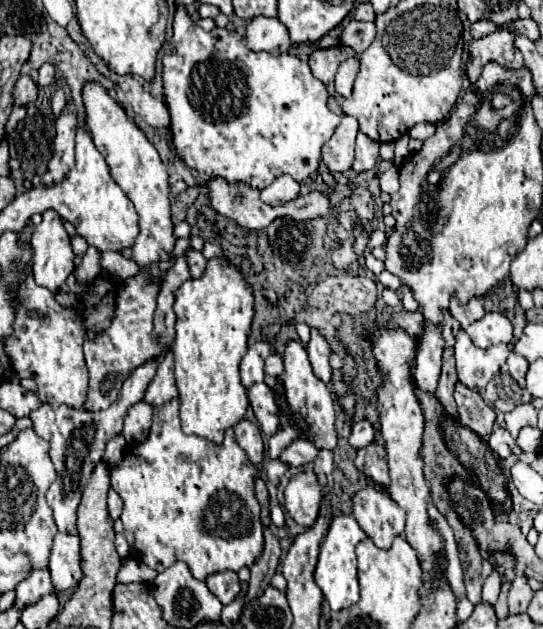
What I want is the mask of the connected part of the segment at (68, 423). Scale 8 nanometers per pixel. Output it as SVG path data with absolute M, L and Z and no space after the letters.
M150 360L142 366L138 366L134 370L134 376L130 376L124 382L124 386L118 394L118 400L106 410L82 414L82 410L74 410L66 404L62 404L62 406L42 404L38 410L34 410L30 414L30 420L34 424L34 432L40 438L50 442L50 458L56 468L56 480L50 484L46 500L48 500L50 508L54 510L54 520L56 520L58 530L76 534L76 508L80 504L82 490L88 484L94 466L102 460L106 442L122 432L122 422L126 416L126 410L142 400L146 386L150 384L150 380L156 374L156 364L158 364L158 360Z

